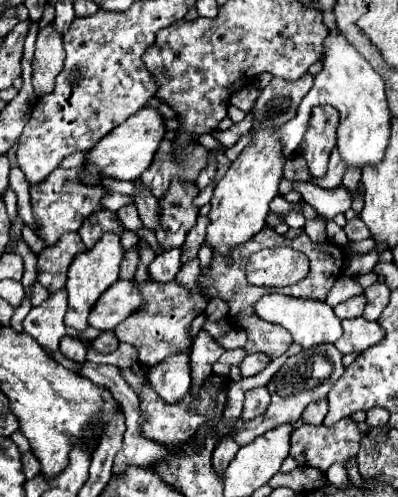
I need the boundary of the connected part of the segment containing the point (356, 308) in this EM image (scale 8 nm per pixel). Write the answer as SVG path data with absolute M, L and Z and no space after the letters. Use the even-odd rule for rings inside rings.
M360 294L360 296L354 296L354 298L338 304L334 308L334 312L336 312L336 316L340 320L344 320L344 318L358 318L364 312L364 304L366 304L366 298Z

